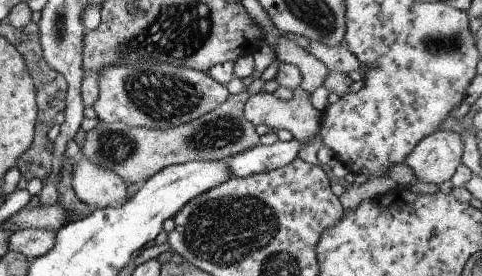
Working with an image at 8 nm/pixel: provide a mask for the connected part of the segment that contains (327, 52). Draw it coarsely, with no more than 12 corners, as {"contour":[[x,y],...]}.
{"contour":[[310,43],[304,50],[328,71],[348,75],[364,66],[344,43],[328,47]]}

